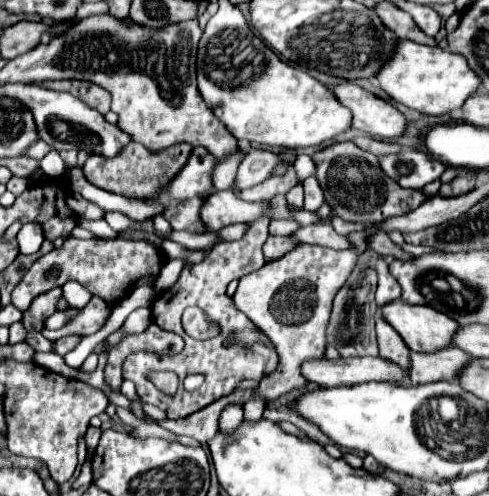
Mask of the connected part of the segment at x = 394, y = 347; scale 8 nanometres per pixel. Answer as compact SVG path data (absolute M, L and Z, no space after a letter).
M377 311L375 315L377 321L377 339L379 339L379 355L383 359L389 359L401 367L409 367L409 349L405 347L405 341L401 339L401 335L397 335L397 331L393 331L393 327L389 327L389 323L385 323L385 319L381 319L381 311Z

